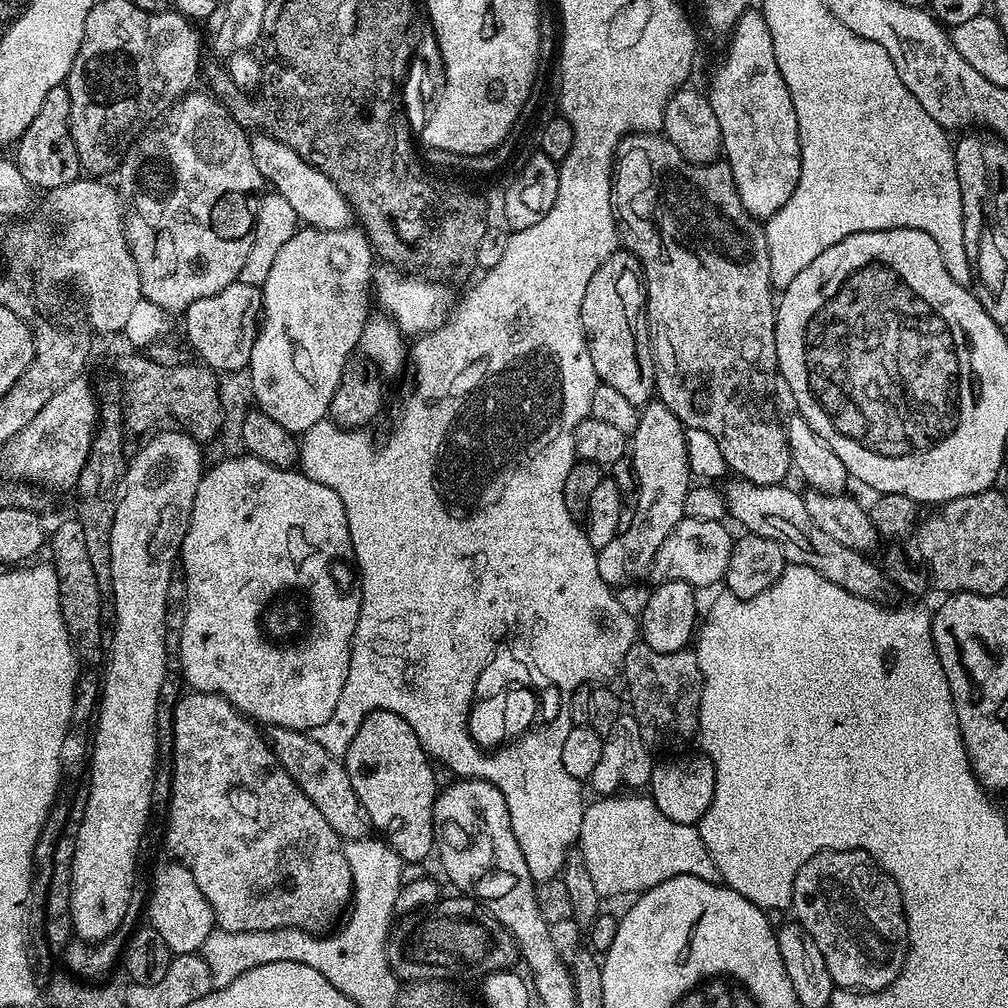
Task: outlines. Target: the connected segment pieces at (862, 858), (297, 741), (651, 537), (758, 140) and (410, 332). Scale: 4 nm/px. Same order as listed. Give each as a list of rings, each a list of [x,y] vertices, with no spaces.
[[[834,850],[810,858],[794,878],[791,911],[814,938],[836,988],[877,992],[904,968],[908,956],[908,923],[895,882],[865,852]]]
[[[269,727],[266,739],[272,745],[276,761],[284,767],[286,774],[290,774],[290,778],[294,778],[302,794],[306,794],[306,798],[310,798],[310,802],[318,806],[322,818],[330,822],[341,841],[362,840],[369,835],[368,817],[358,802],[358,794],[354,794],[354,786],[350,786],[350,778],[341,757],[330,754],[322,746],[318,746],[318,742],[314,742],[314,738],[307,732]]]
[[[665,404],[643,405],[637,428],[630,434],[630,455],[636,471],[636,513],[623,531],[596,554],[598,574],[609,586],[632,584],[649,575],[658,546],[666,542],[670,530],[685,517],[684,503],[690,489],[686,429]]]
[[[763,11],[744,12],[727,40],[728,53],[717,66],[716,73],[712,76],[712,85],[706,88],[706,95],[714,110],[714,118],[718,118],[722,156],[732,171],[738,198],[742,198],[742,206],[746,206],[751,216],[764,222],[775,212],[782,210],[786,202],[790,202],[790,196],[794,194],[800,181],[798,114],[794,114],[790,90],[778,70],[778,62],[774,58],[774,42],[770,38]]]
[[[381,263],[374,272],[374,300],[375,303],[376,300],[380,303],[379,311],[394,321],[408,338],[423,336],[440,328],[449,319],[454,308],[454,299],[448,293],[447,283],[436,278],[423,280],[416,275],[420,274],[409,274],[399,267],[385,263]]]

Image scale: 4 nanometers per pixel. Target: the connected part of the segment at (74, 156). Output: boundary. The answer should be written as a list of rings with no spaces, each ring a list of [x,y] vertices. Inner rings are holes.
[[[64,84],[54,86],[42,102],[42,110],[34,114],[34,122],[20,135],[14,145],[14,159],[22,178],[32,185],[33,189],[51,190],[61,188],[74,182],[81,175],[78,154],[74,150],[74,138],[70,134],[70,94]]]

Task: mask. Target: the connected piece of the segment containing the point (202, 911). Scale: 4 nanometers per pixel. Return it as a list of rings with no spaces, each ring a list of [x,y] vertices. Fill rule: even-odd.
[[[182,862],[171,863],[162,865],[152,876],[152,893],[146,896],[146,920],[162,934],[166,946],[175,955],[199,953],[214,931],[216,919],[210,902],[206,902],[202,890],[198,890],[198,882],[194,882],[192,871]]]

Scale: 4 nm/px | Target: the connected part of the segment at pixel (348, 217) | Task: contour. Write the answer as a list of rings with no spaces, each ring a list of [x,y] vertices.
[[[267,131],[264,132],[251,137],[254,166],[258,166],[258,174],[262,174],[265,185],[271,191],[282,194],[286,202],[290,202],[297,221],[309,228],[319,228],[321,232],[333,232],[349,227],[353,223],[354,213],[348,205],[348,199],[338,191],[334,182],[330,182],[326,174],[306,163],[301,156],[294,154],[290,146],[286,146]]]

